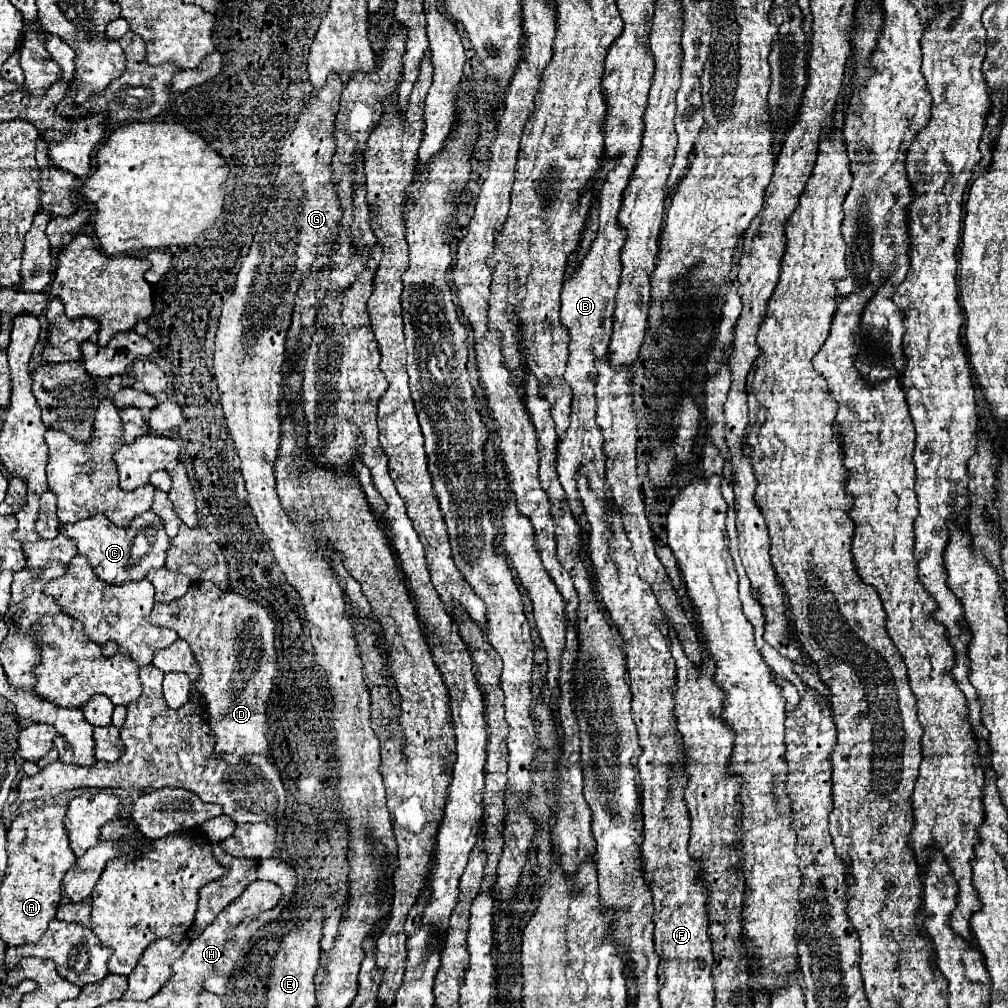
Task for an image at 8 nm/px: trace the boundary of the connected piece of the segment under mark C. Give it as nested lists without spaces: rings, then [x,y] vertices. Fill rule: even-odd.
[[[151,511],[135,517],[127,527],[115,527],[105,515],[99,513],[71,525],[61,525],[59,533],[69,535],[69,539],[75,541],[79,555],[89,559],[89,565],[93,567],[97,579],[109,585],[143,579],[149,569],[159,569],[165,565],[169,549],[169,537],[165,535],[163,523]]]

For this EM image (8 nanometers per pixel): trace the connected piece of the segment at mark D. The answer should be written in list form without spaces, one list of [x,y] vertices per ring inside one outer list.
[[[195,581],[189,591],[167,605],[157,603],[151,611],[151,623],[157,627],[167,627],[177,631],[179,639],[187,641],[195,661],[201,667],[201,677],[195,683],[199,695],[207,701],[209,725],[215,735],[215,753],[235,753],[235,755],[253,755],[253,753],[271,753],[271,741],[267,739],[267,715],[265,707],[273,687],[273,677],[277,675],[277,651],[275,651],[275,623],[269,611],[255,601],[243,599],[235,593],[219,591],[211,581]]]

